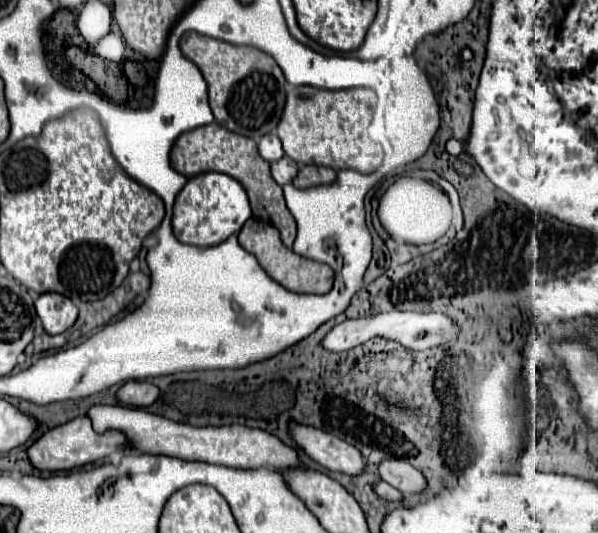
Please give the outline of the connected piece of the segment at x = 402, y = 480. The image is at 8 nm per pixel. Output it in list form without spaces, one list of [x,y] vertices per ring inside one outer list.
[[[386,460],[380,464],[380,476],[394,488],[404,494],[422,494],[428,488],[428,482],[422,472],[404,460]]]

